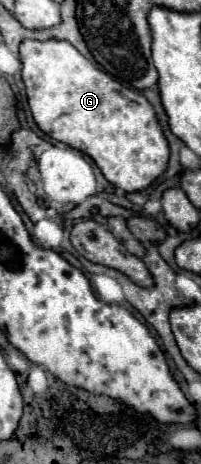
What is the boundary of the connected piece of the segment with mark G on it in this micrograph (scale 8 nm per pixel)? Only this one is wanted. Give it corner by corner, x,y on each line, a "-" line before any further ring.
26,39
20,45
22,57
22,81
26,85
28,105
36,125
46,133
52,135
54,141
66,143
82,153
86,153
102,175
116,187
126,193
146,189
164,169
168,163
168,141
156,121
154,109
148,101
136,103
122,93
122,85
110,77
108,73
96,69
76,47
62,39

